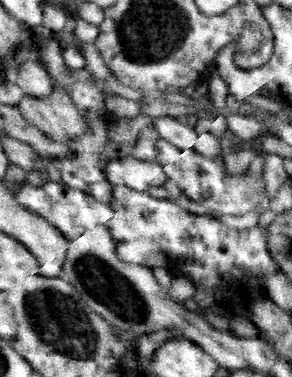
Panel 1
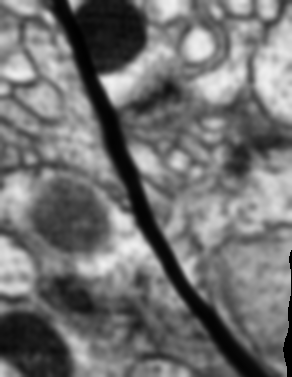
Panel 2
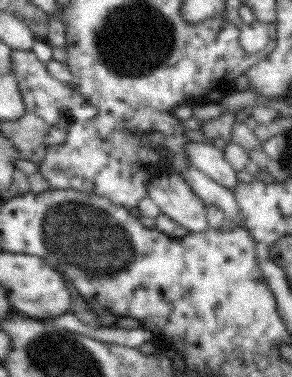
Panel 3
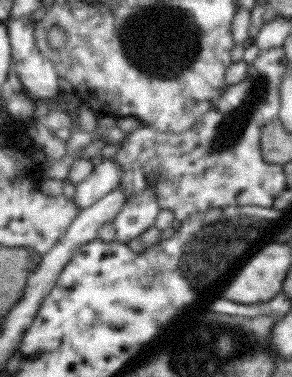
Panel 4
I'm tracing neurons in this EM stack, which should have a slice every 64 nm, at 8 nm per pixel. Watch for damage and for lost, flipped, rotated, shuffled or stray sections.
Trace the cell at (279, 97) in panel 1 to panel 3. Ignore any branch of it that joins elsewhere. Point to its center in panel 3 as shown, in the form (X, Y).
(271, 77)

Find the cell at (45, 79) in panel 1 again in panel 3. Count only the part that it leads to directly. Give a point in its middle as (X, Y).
(0, 99)

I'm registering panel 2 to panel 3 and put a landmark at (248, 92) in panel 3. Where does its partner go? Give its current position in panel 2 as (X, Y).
(194, 100)

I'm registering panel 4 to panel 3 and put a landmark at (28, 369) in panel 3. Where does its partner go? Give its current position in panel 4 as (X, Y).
(264, 360)

